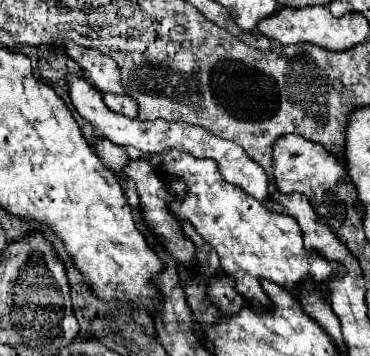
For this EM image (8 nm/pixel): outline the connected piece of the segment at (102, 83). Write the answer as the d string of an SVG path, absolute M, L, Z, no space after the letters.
M73 44L73 48L67 48L67 54L77 64L81 64L81 68L87 74L87 80L99 92L125 94L125 88L121 86L121 70L113 58L101 54L99 50L89 50L77 44Z

